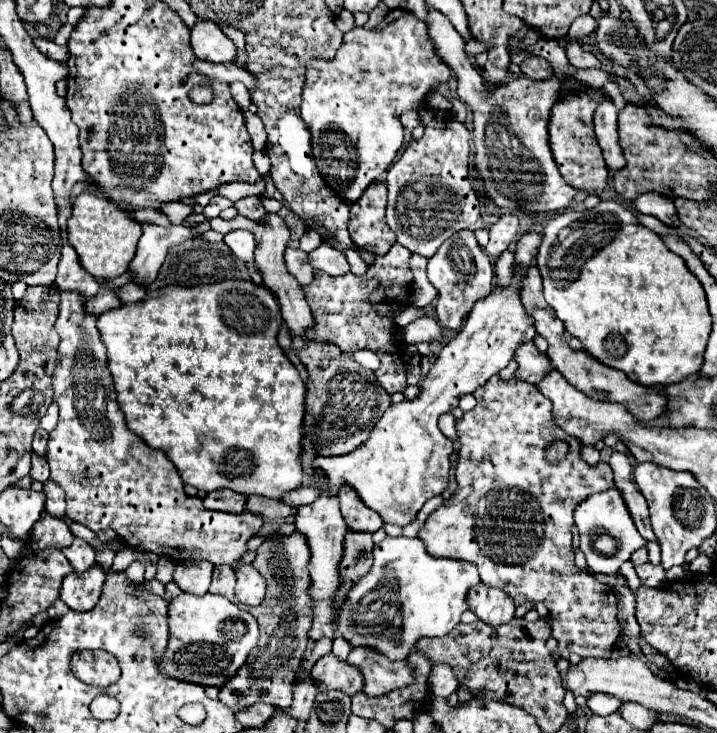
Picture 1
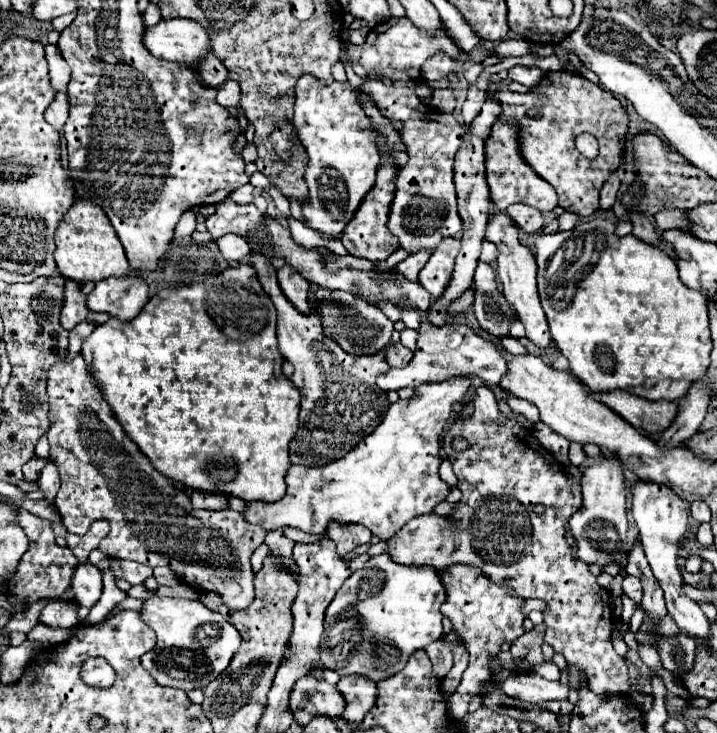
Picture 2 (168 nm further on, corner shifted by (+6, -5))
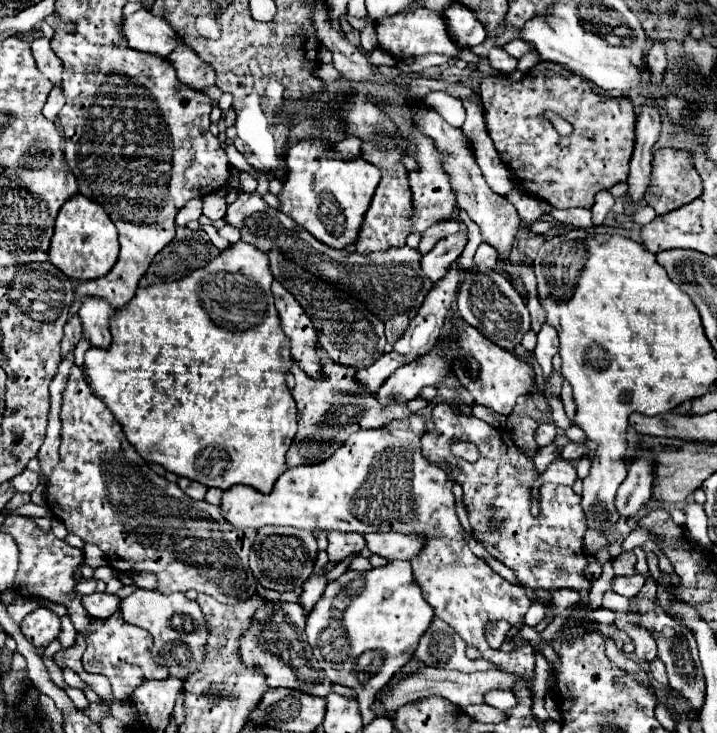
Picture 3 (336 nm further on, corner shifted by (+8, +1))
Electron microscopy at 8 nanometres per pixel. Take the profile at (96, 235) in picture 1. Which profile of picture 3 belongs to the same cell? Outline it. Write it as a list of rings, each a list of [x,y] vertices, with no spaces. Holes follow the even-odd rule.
[[[72,196],[58,212],[54,236],[50,242],[50,262],[64,274],[76,280],[92,280],[106,276],[118,260],[118,232],[100,204],[90,202],[86,196]]]

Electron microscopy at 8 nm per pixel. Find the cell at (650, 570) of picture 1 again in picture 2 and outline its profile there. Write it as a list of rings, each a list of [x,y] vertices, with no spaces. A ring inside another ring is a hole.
[[[626,576],[624,584],[622,584],[622,590],[624,590],[624,596],[628,596],[630,600],[634,600],[636,604],[642,600],[642,582],[638,578]]]

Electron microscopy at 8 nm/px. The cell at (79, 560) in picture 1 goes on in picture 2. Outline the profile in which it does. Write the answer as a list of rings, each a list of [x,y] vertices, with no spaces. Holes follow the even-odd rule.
[[[84,564],[84,566],[78,566],[74,576],[72,576],[72,590],[74,590],[74,596],[76,596],[76,602],[80,606],[86,606],[86,608],[92,608],[100,596],[102,596],[102,574],[96,566],[92,564]]]

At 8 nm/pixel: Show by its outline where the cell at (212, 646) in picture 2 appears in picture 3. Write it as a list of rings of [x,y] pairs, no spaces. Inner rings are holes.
[[[138,588],[130,596],[120,602],[120,610],[124,620],[134,626],[148,630],[154,638],[152,658],[168,668],[168,672],[180,680],[188,678],[198,670],[198,666],[206,658],[206,642],[208,642],[208,622],[196,604],[196,600],[188,600],[182,592],[162,594],[158,590]]]

